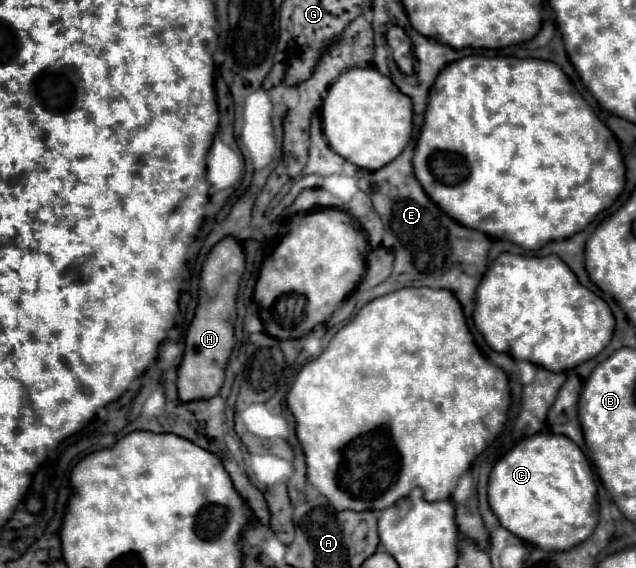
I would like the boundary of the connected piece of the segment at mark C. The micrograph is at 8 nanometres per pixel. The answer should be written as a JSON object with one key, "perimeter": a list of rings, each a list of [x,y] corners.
{"perimeter":[[[539,432],[519,440],[495,462],[489,478],[489,504],[509,532],[543,550],[569,550],[581,544],[591,536],[599,518],[597,486],[589,460],[575,442],[553,432]]]}

